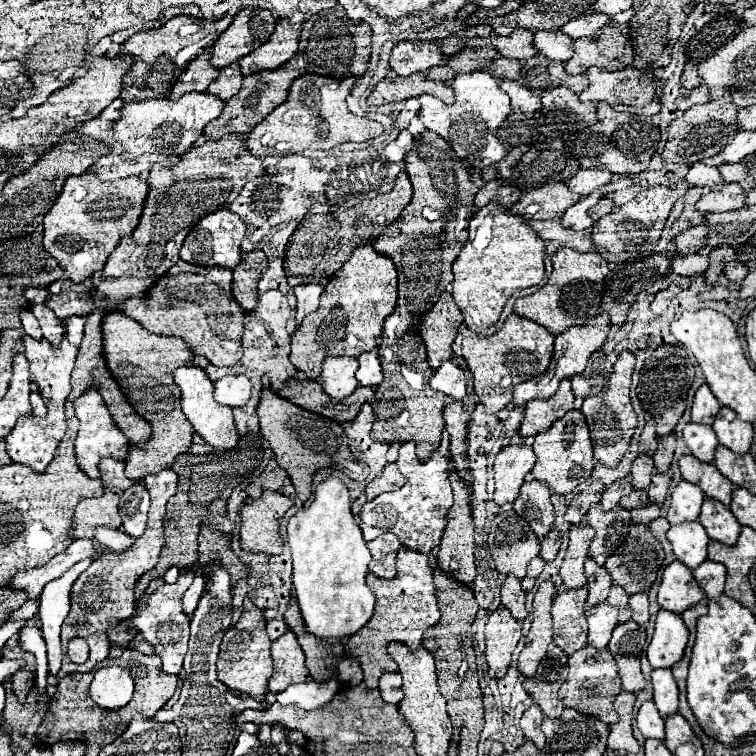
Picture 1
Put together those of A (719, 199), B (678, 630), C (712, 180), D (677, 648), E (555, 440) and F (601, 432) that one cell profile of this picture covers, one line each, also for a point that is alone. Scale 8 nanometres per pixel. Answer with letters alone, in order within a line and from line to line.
A
B D
C
E
F

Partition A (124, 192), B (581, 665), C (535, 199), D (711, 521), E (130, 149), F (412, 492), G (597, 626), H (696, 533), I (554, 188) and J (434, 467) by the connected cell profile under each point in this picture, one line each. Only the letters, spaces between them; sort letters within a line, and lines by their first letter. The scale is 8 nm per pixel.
A
B
C I
D
E
F J
G
H

